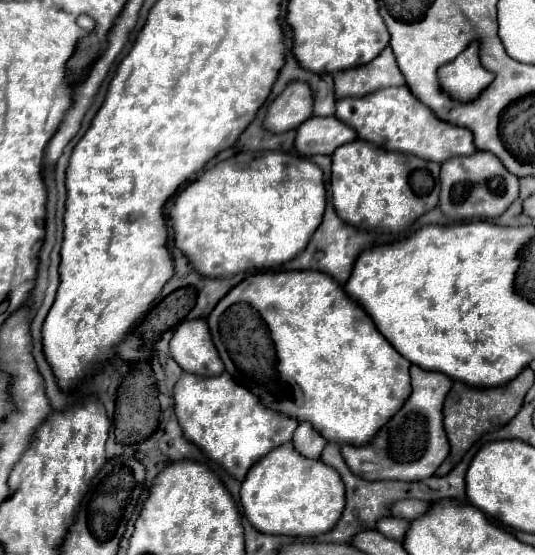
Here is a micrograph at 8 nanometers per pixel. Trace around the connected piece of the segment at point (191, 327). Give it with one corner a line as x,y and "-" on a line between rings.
205,319
183,321
171,339
171,355
183,371
213,377
223,373
223,361
211,341

